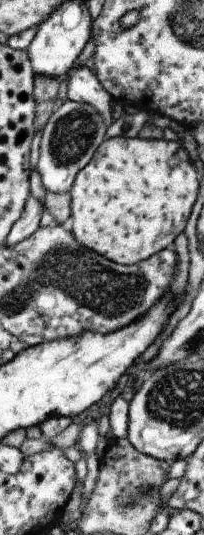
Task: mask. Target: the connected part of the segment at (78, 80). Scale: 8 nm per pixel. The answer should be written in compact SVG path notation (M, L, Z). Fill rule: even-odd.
M79 65L71 67L65 73L67 99L73 102L90 104L98 110L99 116L103 119L105 126L112 123L111 109L114 104L112 97L100 85L97 77L86 68Z

